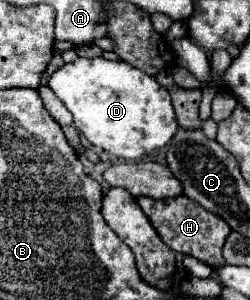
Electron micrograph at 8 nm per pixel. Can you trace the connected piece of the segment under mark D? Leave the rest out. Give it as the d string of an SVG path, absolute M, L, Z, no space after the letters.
M78 57L74 63L66 63L62 69L58 69L50 77L48 85L56 93L56 97L66 105L66 109L74 115L74 127L80 131L80 135L84 135L92 145L98 145L116 157L138 159L156 149L162 149L178 129L168 89L162 87L154 77L132 67L130 63L108 61L104 57Z

